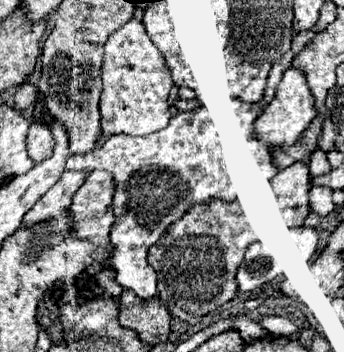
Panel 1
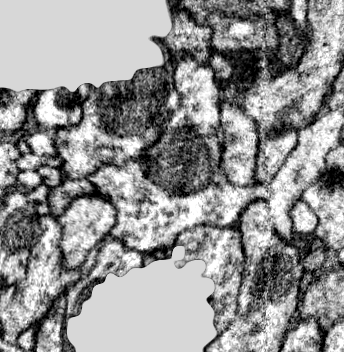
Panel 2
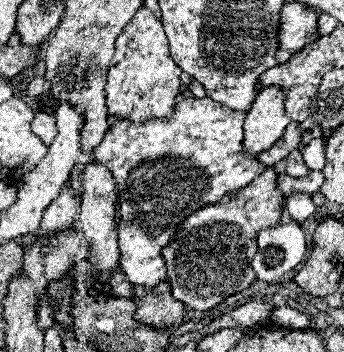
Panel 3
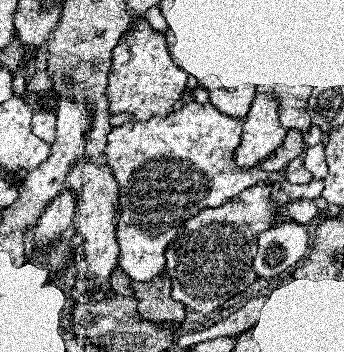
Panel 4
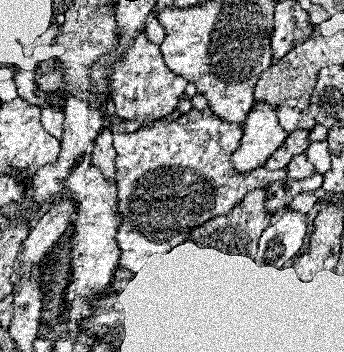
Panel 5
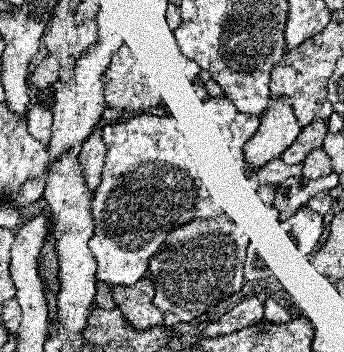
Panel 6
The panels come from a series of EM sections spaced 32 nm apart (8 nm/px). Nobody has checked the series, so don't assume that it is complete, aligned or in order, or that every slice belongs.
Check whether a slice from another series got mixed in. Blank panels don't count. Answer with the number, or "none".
none

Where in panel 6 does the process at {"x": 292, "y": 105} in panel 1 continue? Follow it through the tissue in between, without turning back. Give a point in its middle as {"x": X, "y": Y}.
{"x": 277, "y": 132}

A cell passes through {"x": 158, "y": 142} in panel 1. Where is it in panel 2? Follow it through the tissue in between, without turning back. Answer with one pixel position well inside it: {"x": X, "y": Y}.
{"x": 181, "y": 183}

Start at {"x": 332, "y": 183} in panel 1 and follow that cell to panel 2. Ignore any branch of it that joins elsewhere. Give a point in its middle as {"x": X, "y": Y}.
{"x": 28, "y": 161}

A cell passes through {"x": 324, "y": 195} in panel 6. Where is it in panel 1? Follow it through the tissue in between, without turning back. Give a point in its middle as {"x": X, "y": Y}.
{"x": 321, "y": 200}

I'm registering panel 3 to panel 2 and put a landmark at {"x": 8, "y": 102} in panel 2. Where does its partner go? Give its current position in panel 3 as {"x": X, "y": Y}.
{"x": 330, "y": 255}

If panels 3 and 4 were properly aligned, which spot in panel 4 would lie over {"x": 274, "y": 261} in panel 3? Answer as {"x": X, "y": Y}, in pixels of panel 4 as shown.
{"x": 274, "y": 261}

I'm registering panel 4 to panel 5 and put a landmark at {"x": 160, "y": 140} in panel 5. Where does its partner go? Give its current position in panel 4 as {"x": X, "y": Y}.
{"x": 157, "y": 130}

